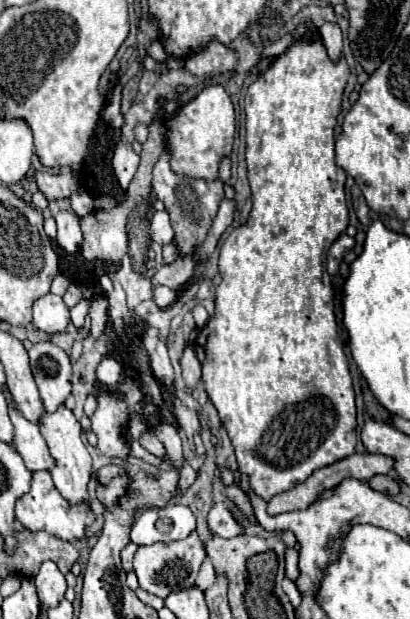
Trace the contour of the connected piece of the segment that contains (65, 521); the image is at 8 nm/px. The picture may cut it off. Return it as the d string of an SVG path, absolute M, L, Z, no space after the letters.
M38 470L32 476L32 486L30 490L16 502L16 518L24 524L24 528L36 532L36 530L46 530L48 534L54 534L62 540L78 540L84 536L84 528L90 526L94 522L94 510L92 504L80 504L80 506L72 506L52 484L50 472L46 470Z

